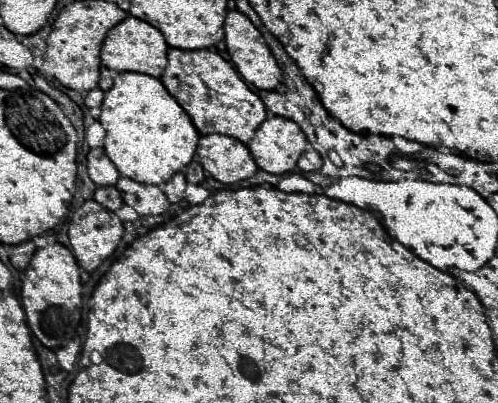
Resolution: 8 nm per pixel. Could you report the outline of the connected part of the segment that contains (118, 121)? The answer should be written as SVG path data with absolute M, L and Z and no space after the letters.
M118 73L114 77L112 87L106 91L106 97L100 105L100 117L98 117L102 129L104 129L104 149L110 161L114 161L114 167L124 177L134 177L134 181L142 181L148 185L160 185L168 181L174 173L178 173L182 167L186 167L192 157L196 143L200 139L198 129L190 121L190 117L182 111L182 107L168 95L164 85L148 75L142 73Z

